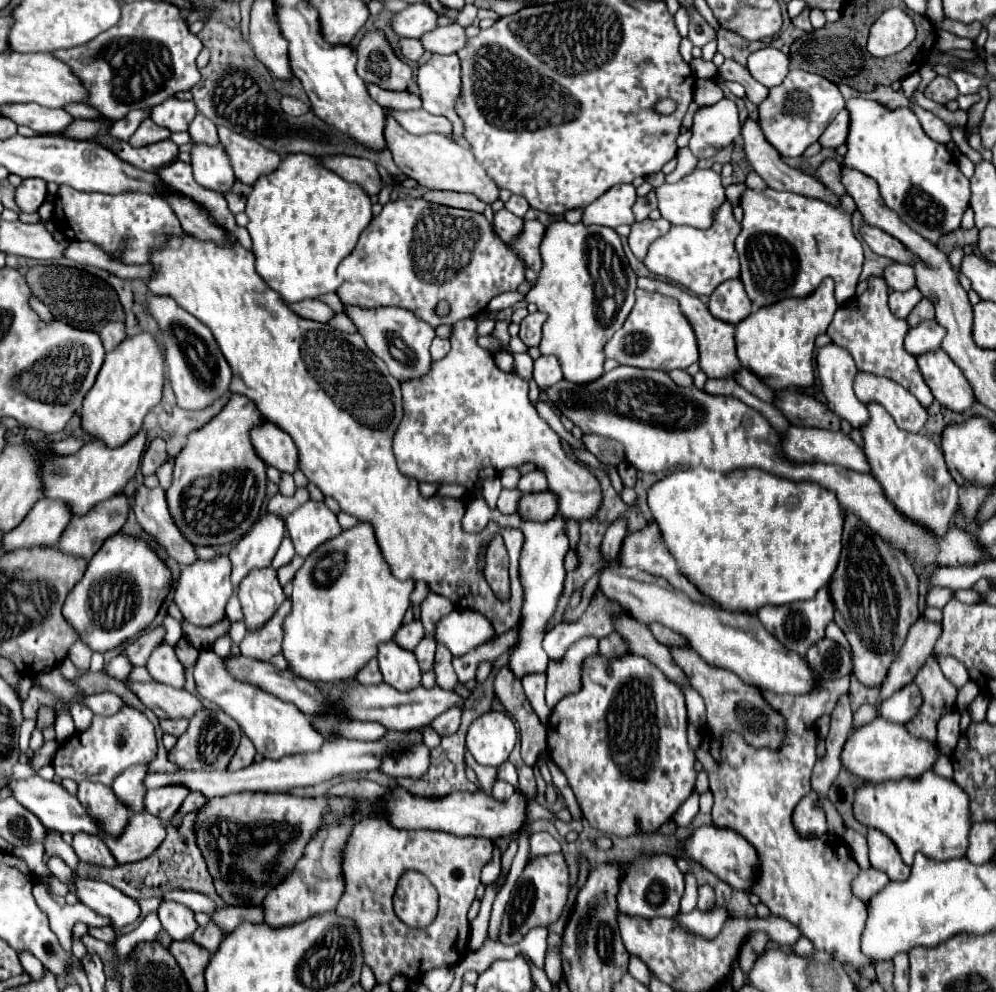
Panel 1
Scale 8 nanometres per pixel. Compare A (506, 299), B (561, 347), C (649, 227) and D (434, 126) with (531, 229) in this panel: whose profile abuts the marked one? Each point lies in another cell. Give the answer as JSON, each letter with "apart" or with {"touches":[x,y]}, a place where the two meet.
{"A":"apart","B":{"touches":[539,250]},"C":"apart","D":"apart"}

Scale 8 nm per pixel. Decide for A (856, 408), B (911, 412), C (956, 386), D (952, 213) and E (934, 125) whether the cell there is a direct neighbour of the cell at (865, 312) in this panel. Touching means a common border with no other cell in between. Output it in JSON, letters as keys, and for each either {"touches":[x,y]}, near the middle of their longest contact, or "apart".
{"A":{"touches":[848,352]},"B":{"touches":[898,384]},"C":{"touches":[923,378]},"D":"apart","E":"apart"}

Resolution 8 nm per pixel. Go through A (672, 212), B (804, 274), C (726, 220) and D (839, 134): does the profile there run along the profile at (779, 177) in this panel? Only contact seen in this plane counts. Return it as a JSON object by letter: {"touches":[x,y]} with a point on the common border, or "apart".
{"A":"apart","B":{"touches":[807,196]},"C":"apart","D":"apart"}

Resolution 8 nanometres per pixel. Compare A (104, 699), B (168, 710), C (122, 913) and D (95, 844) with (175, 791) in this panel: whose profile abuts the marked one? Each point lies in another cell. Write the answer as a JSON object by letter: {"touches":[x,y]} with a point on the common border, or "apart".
{"A":"apart","B":"apart","C":"apart","D":"apart"}

